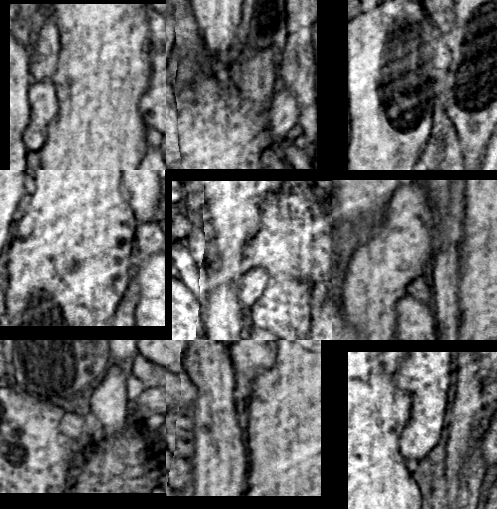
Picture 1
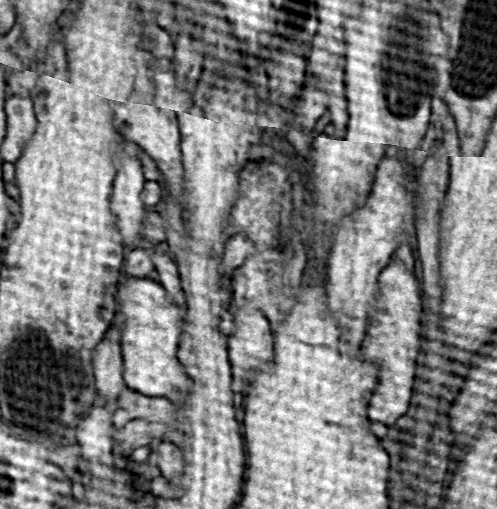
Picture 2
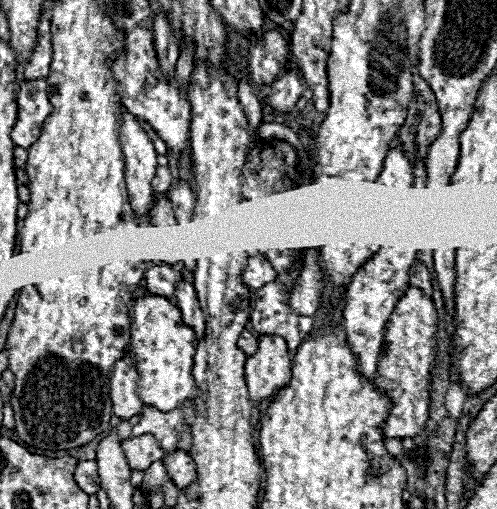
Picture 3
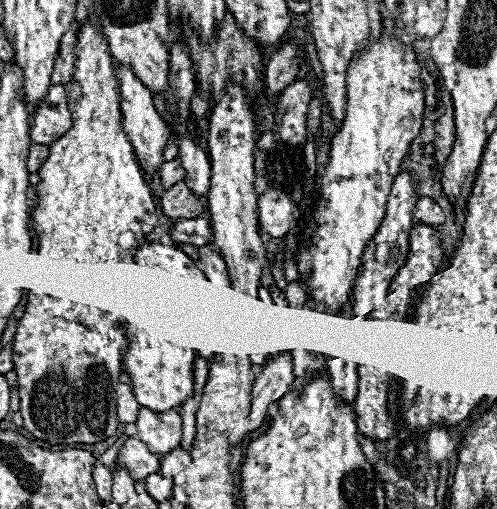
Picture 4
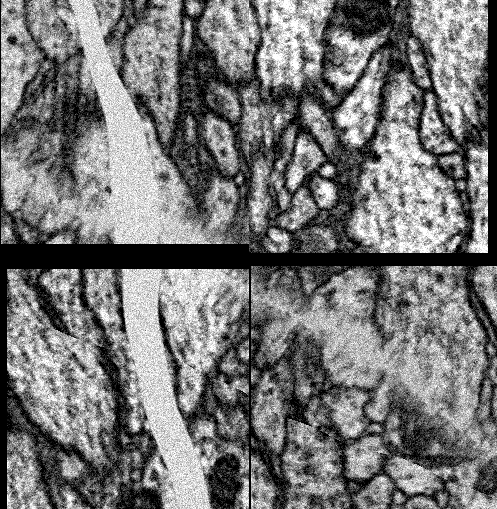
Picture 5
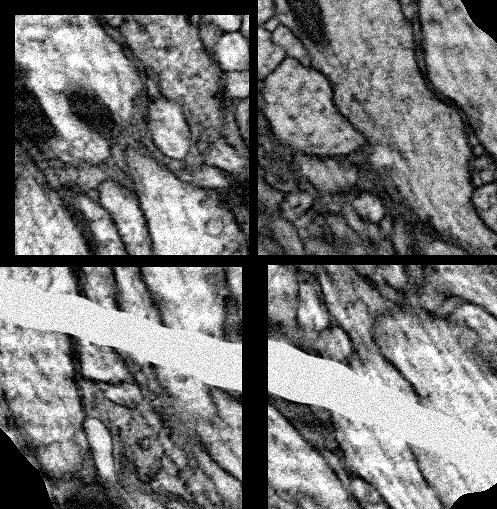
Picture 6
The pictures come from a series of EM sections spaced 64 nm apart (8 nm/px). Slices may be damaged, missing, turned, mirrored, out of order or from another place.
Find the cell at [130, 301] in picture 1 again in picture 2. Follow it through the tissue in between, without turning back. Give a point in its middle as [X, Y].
[107, 358]

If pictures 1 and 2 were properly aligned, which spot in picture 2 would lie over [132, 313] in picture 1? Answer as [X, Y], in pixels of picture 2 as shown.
[118, 341]

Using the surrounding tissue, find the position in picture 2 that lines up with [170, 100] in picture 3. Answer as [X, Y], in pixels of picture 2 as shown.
[159, 123]

